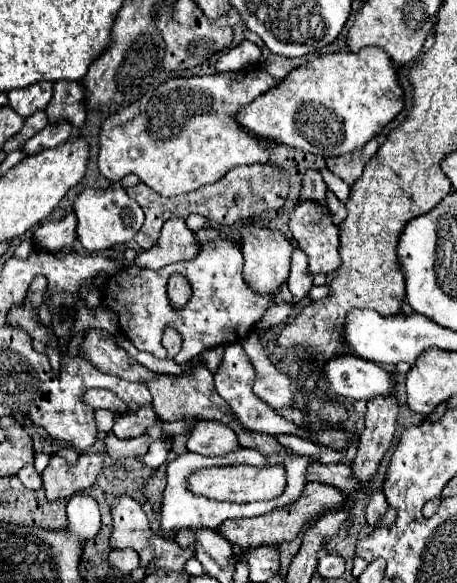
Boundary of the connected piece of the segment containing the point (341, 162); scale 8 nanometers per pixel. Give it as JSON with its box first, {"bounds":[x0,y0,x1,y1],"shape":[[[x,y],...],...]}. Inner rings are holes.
{"bounds":[326,140,378,184],"shape":[[[370,140],[362,150],[352,152],[352,154],[344,154],[344,156],[336,156],[336,158],[328,158],[326,166],[332,174],[340,176],[346,184],[354,184],[360,176],[362,176],[362,168],[364,164],[376,154],[378,150],[378,140]]]}

